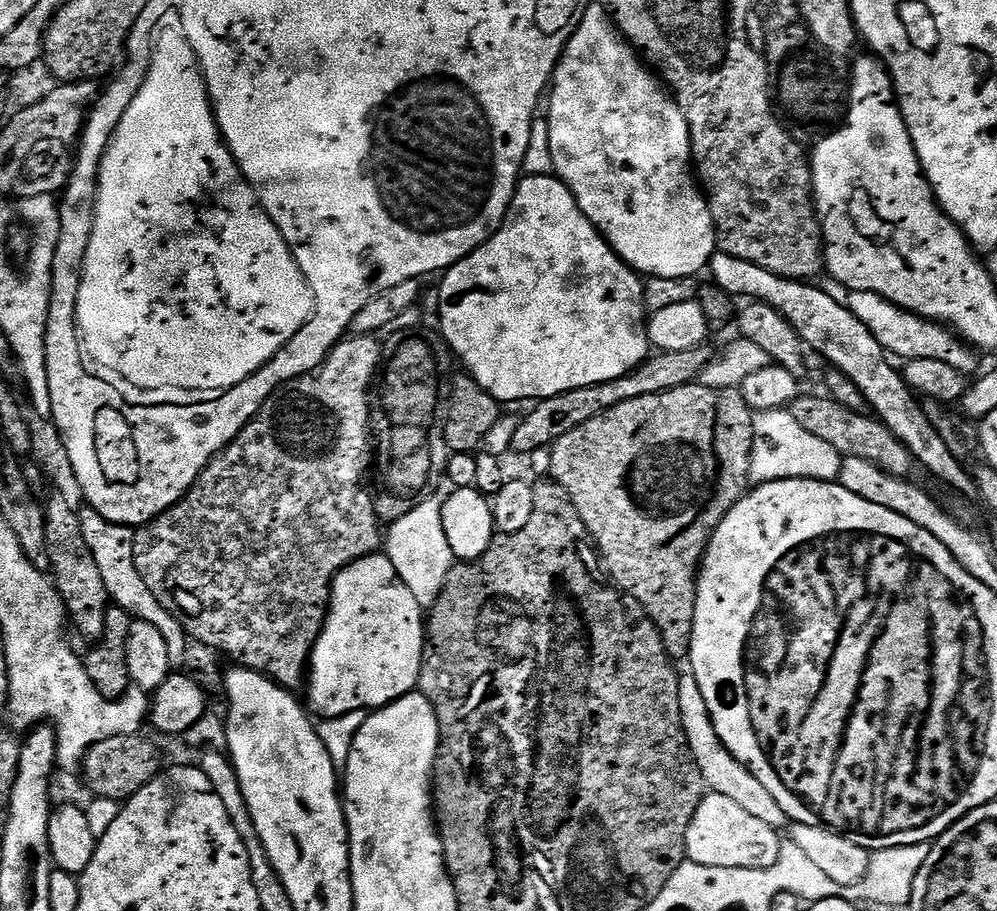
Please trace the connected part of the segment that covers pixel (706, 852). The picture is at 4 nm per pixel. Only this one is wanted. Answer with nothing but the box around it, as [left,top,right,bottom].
[686,792,781,868]

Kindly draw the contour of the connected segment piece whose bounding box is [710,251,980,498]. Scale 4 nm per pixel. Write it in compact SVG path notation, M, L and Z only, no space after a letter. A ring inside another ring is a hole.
M717 251L713 256L711 272L711 279L716 285L734 298L748 296L744 298L769 304L782 313L809 349L812 347L818 355L825 356L835 371L844 372L846 378L850 378L854 386L862 390L865 405L912 451L913 461L919 467L921 464L930 475L937 476L942 483L949 484L962 495L979 497L980 485L976 483L973 473L967 472L964 469L967 467L954 458L954 454L950 454L946 442L942 442L938 430L934 430L930 418L926 418L924 404L918 399L917 393L908 387L901 369L891 364L893 361L889 353L885 352L878 338L874 338L874 334L870 334L870 330L858 322L847 303L840 301L839 304L830 293L815 288L815 283L788 280L762 266L754 266L754 262L734 258L722 251Z

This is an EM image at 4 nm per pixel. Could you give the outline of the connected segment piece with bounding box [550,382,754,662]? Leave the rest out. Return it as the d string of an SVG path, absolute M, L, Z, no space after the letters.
M693 382L683 384L674 390L666 390L658 394L646 394L642 398L630 398L630 402L618 402L610 410L590 418L590 422L582 422L570 434L562 434L556 443L551 445L552 471L551 479L563 486L566 494L570 494L570 502L574 502L574 510L588 527L589 537L598 549L599 559L603 567L608 568L611 583L619 588L629 600L636 600L642 610L656 623L662 642L668 651L668 657L674 662L684 662L688 659L688 651L692 645L694 634L694 610L696 609L696 578L700 571L700 562L708 543L712 541L714 530L730 514L730 510L749 491L750 458L754 442L754 426L752 425L753 411L744 400L744 395L734 388L708 388L705 384Z

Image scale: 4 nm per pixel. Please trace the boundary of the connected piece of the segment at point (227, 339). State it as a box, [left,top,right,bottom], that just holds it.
[76,31,316,394]

